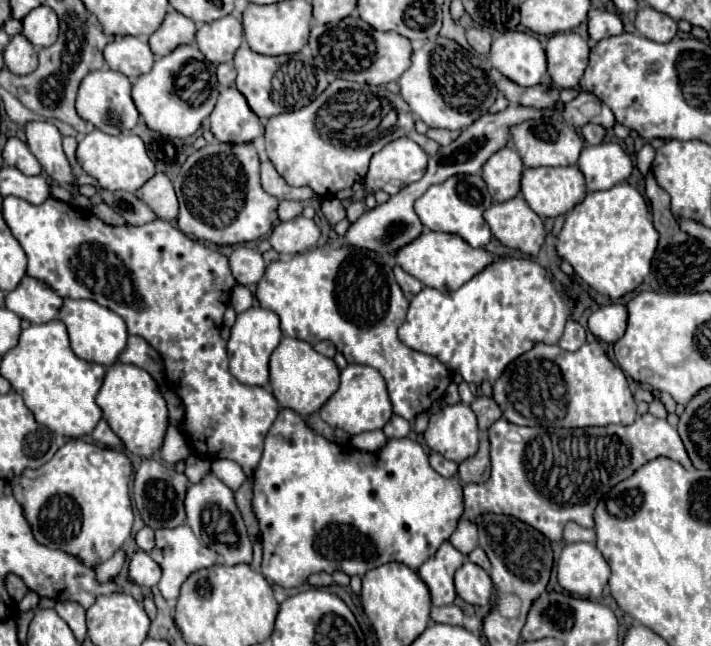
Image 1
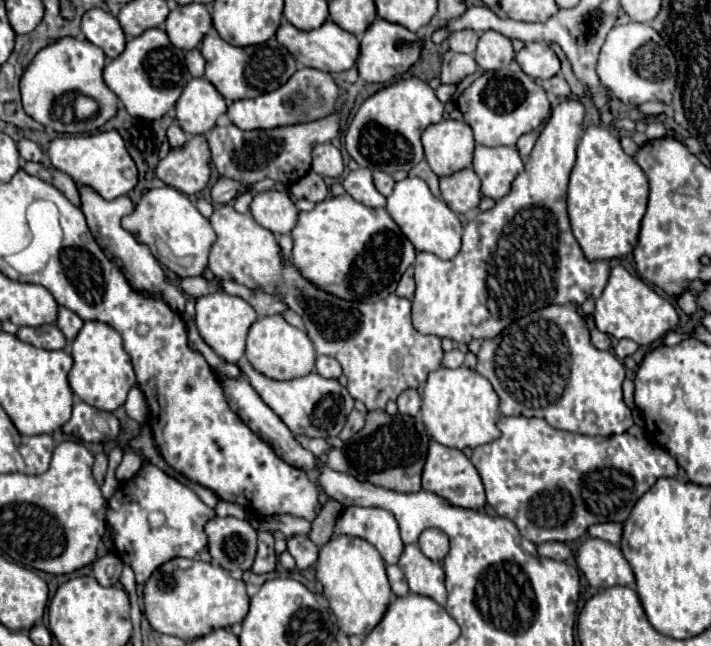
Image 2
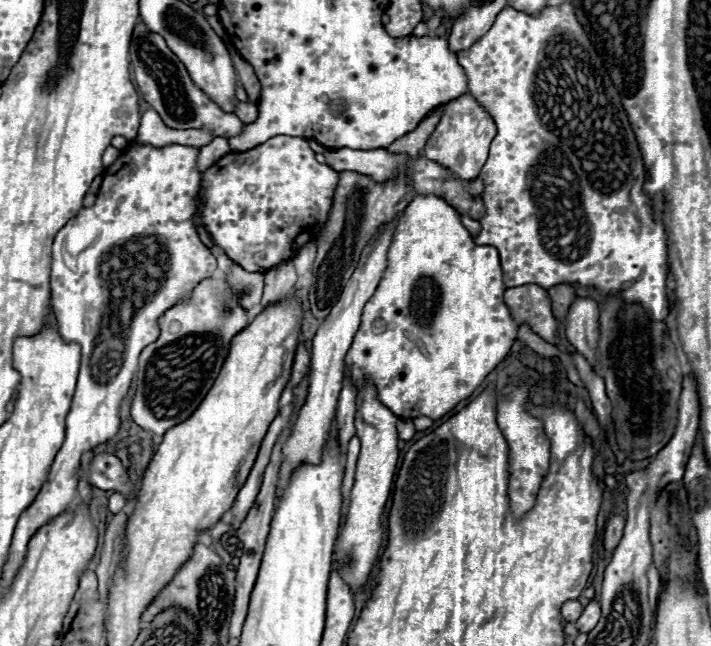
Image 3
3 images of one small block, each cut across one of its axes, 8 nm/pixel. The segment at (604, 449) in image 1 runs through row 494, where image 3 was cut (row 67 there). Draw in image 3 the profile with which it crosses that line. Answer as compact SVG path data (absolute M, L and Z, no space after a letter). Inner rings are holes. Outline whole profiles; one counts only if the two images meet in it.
M560 4L560 6L548 6L542 10L538 16L528 16L512 6L506 6L492 28L480 36L468 50L460 50L457 59L462 68L466 70L468 76L468 86L470 94L480 100L480 104L486 106L486 110L492 114L498 134L490 144L490 156L480 172L478 178L484 180L484 192L482 200L486 204L486 216L480 218L482 230L474 238L476 244L488 244L496 246L500 252L500 262L502 262L502 272L504 272L504 284L512 288L512 284L540 284L542 288L550 288L556 284L580 284L580 286L594 286L600 296L604 292L620 294L622 300L628 302L638 302L652 312L652 320L664 320L670 312L670 302L666 294L666 274L668 274L668 262L666 262L666 236L664 236L664 226L658 222L658 214L654 206L650 204L650 198L642 192L642 184L646 178L646 170L642 164L642 156L632 132L632 126L628 122L628 116L620 104L620 96L600 64L600 58L596 56L594 48L588 46L588 40L582 38L582 28L574 16L574 8L570 4ZM566 166L572 168L574 176L566 176ZM584 256L584 258L582 258Z

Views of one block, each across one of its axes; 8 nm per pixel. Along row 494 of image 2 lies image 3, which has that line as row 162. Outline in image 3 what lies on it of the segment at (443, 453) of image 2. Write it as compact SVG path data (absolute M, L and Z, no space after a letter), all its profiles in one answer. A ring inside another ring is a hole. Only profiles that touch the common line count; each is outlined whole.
M466 92L442 106L440 122L424 146L424 156L444 164L460 178L472 180L480 174L480 170L488 158L488 146L494 136L496 136L496 124L492 120L492 116L472 94Z

